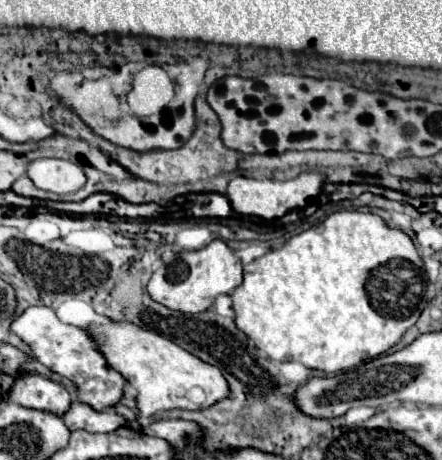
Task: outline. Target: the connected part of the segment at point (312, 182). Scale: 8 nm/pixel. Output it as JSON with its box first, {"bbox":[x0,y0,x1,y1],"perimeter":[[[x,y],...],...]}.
{"bbox":[227,173,323,219],"perimeter":[[[301,173],[293,179],[287,181],[275,181],[275,179],[249,179],[249,177],[233,177],[227,185],[227,199],[233,207],[233,211],[241,213],[241,215],[255,215],[261,219],[279,219],[285,213],[297,209],[297,207],[305,207],[313,197],[319,195],[321,187],[323,187],[323,175],[321,173]]]}

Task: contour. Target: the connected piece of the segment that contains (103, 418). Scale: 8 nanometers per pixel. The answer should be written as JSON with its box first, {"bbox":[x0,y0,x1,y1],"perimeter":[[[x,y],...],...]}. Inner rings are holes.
{"bbox":[63,401,127,433],"perimeter":[[[71,401],[63,421],[71,431],[87,429],[89,433],[109,433],[127,423],[125,417],[117,415],[115,411],[95,411],[91,405],[79,401]]]}

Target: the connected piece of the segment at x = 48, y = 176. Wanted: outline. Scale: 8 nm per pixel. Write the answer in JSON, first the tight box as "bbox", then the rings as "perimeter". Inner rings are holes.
{"bbox":[27,159,85,193],"perimeter":[[[37,159],[27,165],[29,179],[43,191],[51,193],[75,193],[85,185],[85,173],[65,159]]]}

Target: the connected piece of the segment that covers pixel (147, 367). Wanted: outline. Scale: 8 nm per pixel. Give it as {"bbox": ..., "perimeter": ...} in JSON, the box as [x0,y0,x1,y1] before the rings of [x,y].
{"bbox":[85,321,229,419],"perimeter":[[[127,321],[89,325],[85,331],[93,337],[97,351],[109,361],[109,367],[117,369],[117,373],[121,373],[121,377],[137,391],[135,401],[139,419],[147,419],[163,409],[207,409],[229,395],[229,385],[217,367],[203,363],[199,357],[159,333],[145,331]]]}

